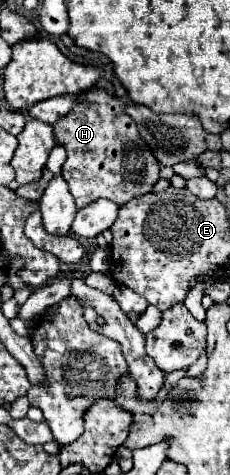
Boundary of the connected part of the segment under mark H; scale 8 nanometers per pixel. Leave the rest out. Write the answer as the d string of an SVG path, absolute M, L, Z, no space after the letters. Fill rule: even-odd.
M98 85L76 95L74 109L54 123L54 137L68 153L62 177L78 209L100 197L124 205L134 197L150 193L160 179L160 163L142 141L134 119L126 113L126 103Z

